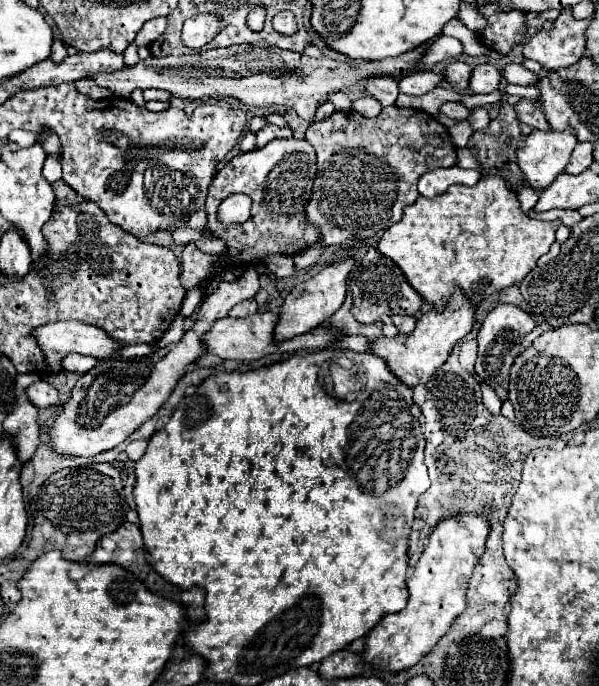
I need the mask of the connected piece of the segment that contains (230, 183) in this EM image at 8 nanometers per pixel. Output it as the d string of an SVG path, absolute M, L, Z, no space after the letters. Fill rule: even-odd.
M287 138L287 140L273 140L263 148L255 148L249 152L237 154L231 162L227 162L213 178L209 186L209 196L205 202L207 210L207 230L221 238L227 248L223 254L205 254L193 242L185 244L181 254L181 284L189 292L193 288L203 290L203 284L211 280L217 268L231 268L231 270L247 270L249 266L265 264L267 258L281 254L281 256L297 256L305 252L309 246L319 242L321 230L313 224L305 222L305 206L309 204L315 180L315 154L313 146L303 138ZM235 192L243 192L251 196L251 218L241 224L237 230L223 230L217 222L217 206Z

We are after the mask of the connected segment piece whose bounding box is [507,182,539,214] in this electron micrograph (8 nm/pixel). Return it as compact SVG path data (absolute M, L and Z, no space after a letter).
M509 182L507 185L511 190L513 190L517 194L518 200L520 202L521 208L525 214L528 214L533 208L535 207L536 203L538 202L539 196L537 191L532 189L529 186L523 186L523 188L513 188Z

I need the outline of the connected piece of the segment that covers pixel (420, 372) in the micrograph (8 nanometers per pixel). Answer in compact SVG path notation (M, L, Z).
M457 290L457 302L453 302L449 308L445 310L429 310L425 312L419 320L417 326L411 334L397 334L395 338L377 338L373 342L373 352L377 356L381 356L383 360L387 360L391 372L403 380L407 386L417 386L417 384L427 384L431 380L431 376L435 374L435 370L439 366L445 364L445 360L449 358L453 346L471 332L473 322L475 322L475 312L477 306L461 292Z

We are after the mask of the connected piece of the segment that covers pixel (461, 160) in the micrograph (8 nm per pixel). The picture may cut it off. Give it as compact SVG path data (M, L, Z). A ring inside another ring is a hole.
M467 147L457 148L457 166L464 169L477 169L480 171L477 160L475 160Z

